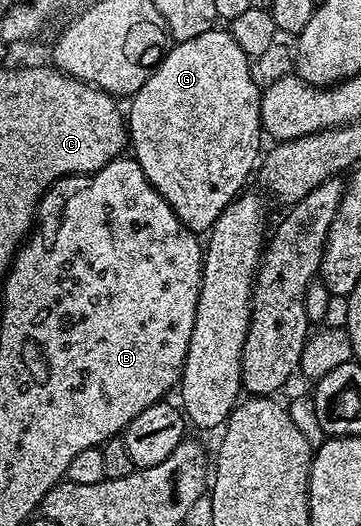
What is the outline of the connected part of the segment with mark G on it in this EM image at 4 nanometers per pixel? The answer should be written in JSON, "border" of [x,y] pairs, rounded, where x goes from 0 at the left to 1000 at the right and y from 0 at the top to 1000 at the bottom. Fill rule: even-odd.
{"border":[[[598,53],[579,61],[557,61],[557,68],[535,68],[535,76],[485,80],[454,103],[438,125],[421,133],[413,152],[402,152],[402,160],[391,160],[391,167],[377,179],[360,181],[363,211],[355,207],[346,217],[360,291],[374,306],[382,308],[385,317],[402,327],[413,350],[424,350],[432,365],[463,382],[468,395],[479,395],[485,409],[526,437],[543,441],[582,439],[584,428],[601,418],[601,411],[612,411],[612,403],[623,403],[629,390],[676,367],[681,354],[673,352],[681,350],[684,337],[693,331],[698,337],[701,325],[720,306],[717,262],[723,264],[723,249],[729,245],[723,236],[723,190],[729,181],[723,163],[706,158],[706,141],[695,135],[695,125],[701,125],[698,112],[687,110],[684,101],[668,91],[668,84],[657,84],[657,76],[645,76],[637,55],[618,53],[615,57],[615,53]]]}

